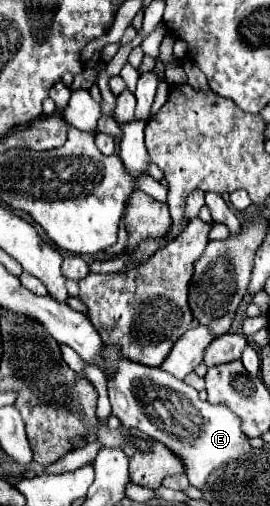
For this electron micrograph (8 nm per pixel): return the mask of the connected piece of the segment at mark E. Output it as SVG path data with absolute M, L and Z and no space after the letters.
M113 346L105 348L105 358L117 368L115 378L109 380L109 400L113 414L123 426L133 426L151 438L161 438L161 444L183 462L185 474L193 486L203 488L209 470L227 466L229 462L239 460L243 454L251 454L253 448L241 430L241 420L233 416L229 408L221 404L209 404L207 400L203 402L195 388L169 376L161 368L121 360L117 348Z

